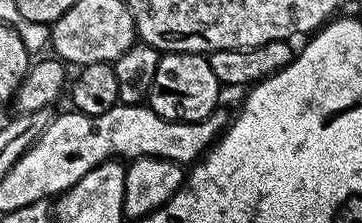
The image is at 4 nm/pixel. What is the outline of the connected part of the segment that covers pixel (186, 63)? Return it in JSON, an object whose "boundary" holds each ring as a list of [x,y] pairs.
{"boundary":[[[165,53],[157,63],[157,75],[153,75],[151,92],[146,104],[161,119],[170,121],[204,121],[209,114],[216,112],[221,86],[213,67],[209,67],[207,57],[202,53]]]}

